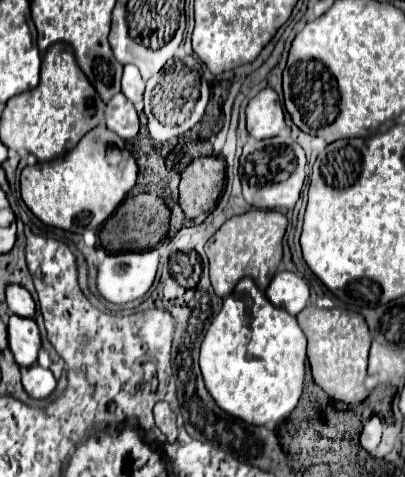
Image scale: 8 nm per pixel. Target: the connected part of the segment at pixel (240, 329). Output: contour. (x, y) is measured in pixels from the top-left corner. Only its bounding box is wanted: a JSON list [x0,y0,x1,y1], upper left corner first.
[200,277,306,423]

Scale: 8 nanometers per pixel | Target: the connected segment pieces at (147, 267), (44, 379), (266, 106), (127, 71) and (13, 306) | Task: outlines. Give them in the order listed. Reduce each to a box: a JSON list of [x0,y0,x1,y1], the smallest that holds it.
[[96,251,158,305],[22,365,56,399],[246,87,284,139],[122,65,144,105],[6,285,36,319]]

